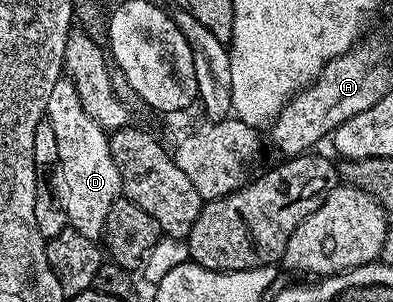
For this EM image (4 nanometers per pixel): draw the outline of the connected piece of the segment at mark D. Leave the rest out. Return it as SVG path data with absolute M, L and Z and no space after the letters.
M67 78L54 82L54 90L50 90L46 119L50 122L50 126L54 126L54 138L58 138L58 173L60 172L61 180L57 179L54 187L57 200L66 210L68 227L78 230L78 234L86 238L99 241L104 234L106 214L110 214L110 206L114 206L114 202L122 196L118 166L114 166L114 158L108 145L109 133L100 128L98 122L90 118L90 114L86 114L82 98L78 98L78 90L74 90L72 81Z

